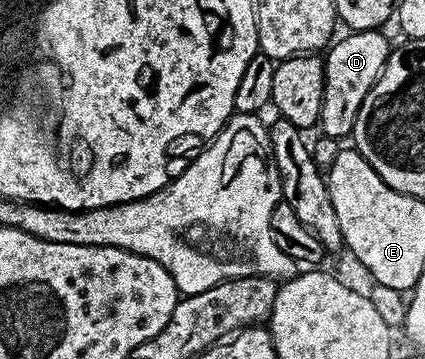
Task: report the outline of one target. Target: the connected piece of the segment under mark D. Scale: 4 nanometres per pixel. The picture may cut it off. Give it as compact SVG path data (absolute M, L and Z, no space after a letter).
M381 30L350 31L345 34L349 36L343 37L341 41L338 39L324 53L325 81L319 121L320 135L345 138L352 133L355 118L359 114L359 106L363 106L363 98L367 98L371 86L381 76L381 71L385 69L385 63L391 51L391 43L389 44L388 38L383 33L384 31Z

